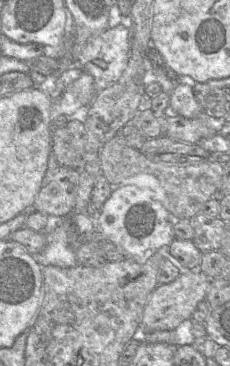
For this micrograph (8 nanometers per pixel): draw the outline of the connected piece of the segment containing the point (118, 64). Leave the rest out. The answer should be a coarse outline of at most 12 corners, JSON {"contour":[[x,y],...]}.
{"contour":[[130,30],[91,37],[79,57],[97,91],[114,84],[130,55]]}

